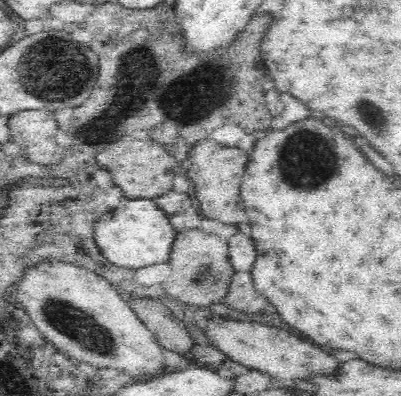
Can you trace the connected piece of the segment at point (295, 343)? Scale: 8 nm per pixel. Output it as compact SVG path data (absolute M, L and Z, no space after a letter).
M209 315L205 325L208 341L217 349L226 353L233 361L248 368L266 371L276 379L296 380L316 372L335 372L340 361L327 354L327 349L315 345L287 331L245 319L231 319L223 315Z

